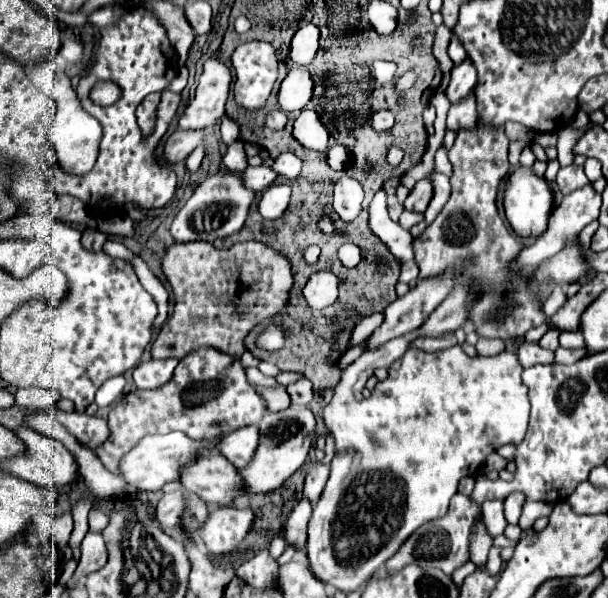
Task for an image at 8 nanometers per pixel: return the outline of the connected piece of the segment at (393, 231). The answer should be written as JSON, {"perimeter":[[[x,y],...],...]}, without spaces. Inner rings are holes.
{"perimeter":[[[378,191],[374,195],[372,203],[368,205],[368,215],[370,215],[368,225],[370,225],[372,233],[376,237],[380,237],[380,241],[390,249],[390,253],[400,261],[410,261],[414,257],[414,251],[412,251],[414,237],[410,235],[410,231],[402,229],[396,221],[392,221],[388,217],[384,191]]]}

